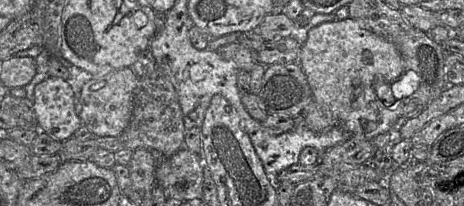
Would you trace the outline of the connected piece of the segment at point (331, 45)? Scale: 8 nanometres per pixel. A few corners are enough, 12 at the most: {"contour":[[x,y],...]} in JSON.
{"contour":[[352,18],[312,28],[299,65],[349,139],[388,132],[377,79],[405,72],[393,43]]}

